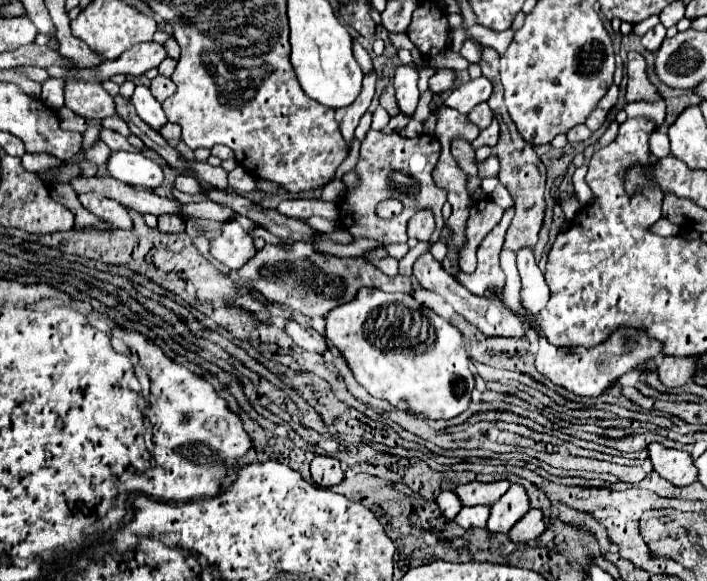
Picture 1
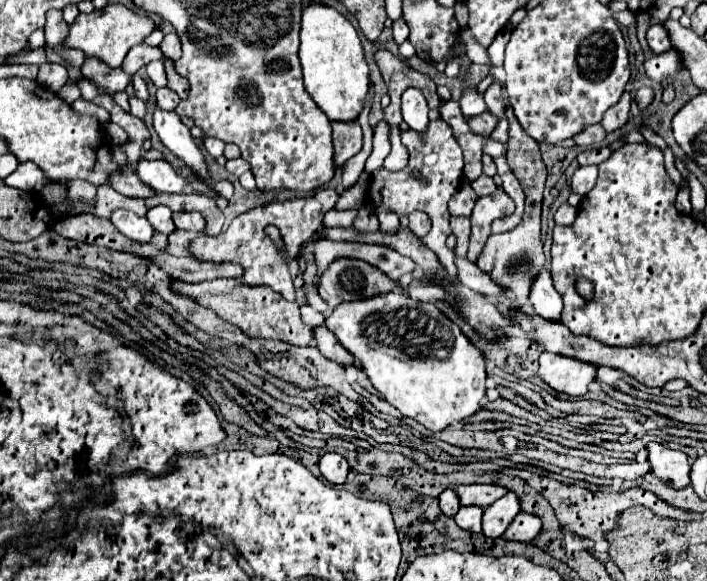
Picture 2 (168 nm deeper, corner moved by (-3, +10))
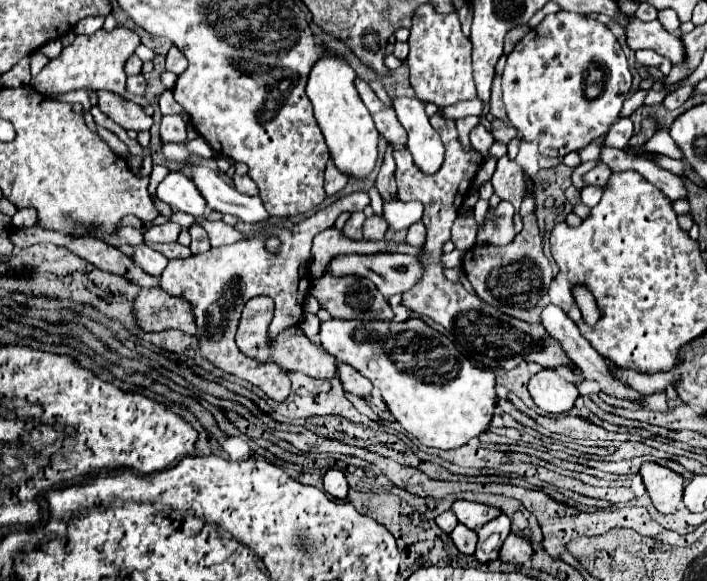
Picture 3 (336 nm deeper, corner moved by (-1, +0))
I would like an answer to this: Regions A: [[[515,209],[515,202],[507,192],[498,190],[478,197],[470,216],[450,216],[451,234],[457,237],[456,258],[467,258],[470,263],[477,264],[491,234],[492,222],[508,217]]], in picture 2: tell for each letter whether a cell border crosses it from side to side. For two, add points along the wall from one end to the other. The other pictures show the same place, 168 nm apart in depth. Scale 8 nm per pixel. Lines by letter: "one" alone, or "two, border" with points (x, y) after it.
A: two, border (470, 216), (470, 236), (466, 257)

